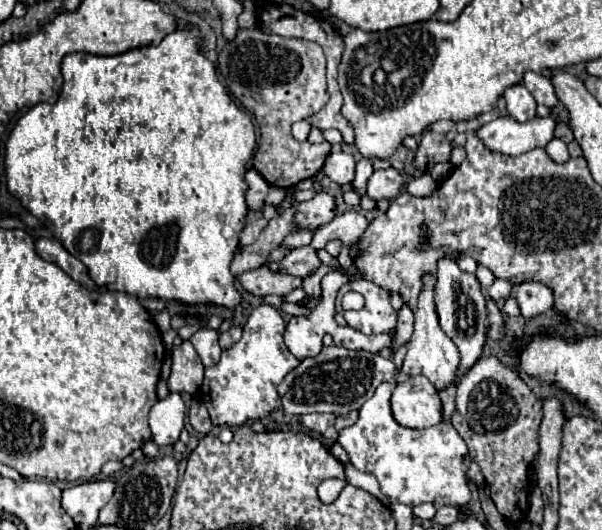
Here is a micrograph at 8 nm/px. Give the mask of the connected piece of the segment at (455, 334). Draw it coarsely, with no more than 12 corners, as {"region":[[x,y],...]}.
{"region":[[438,262],[434,304],[460,350],[458,374],[480,358],[488,310],[474,274]]}

